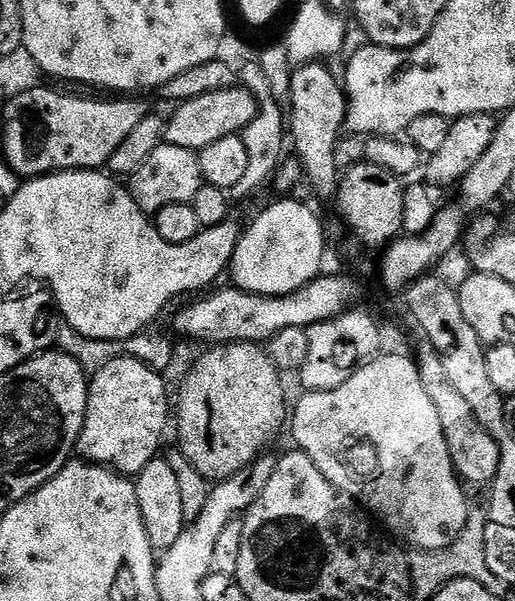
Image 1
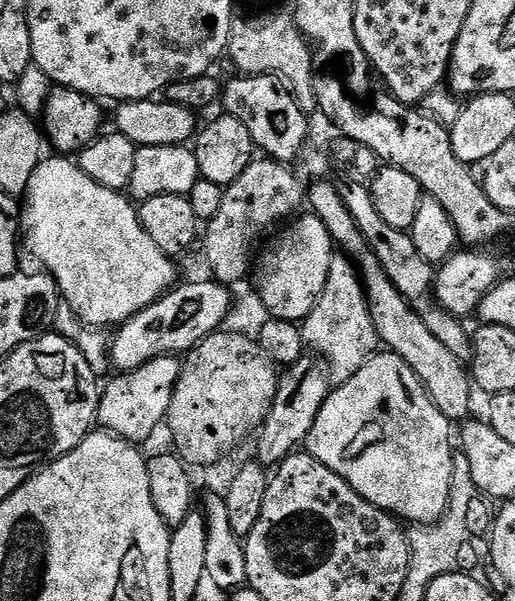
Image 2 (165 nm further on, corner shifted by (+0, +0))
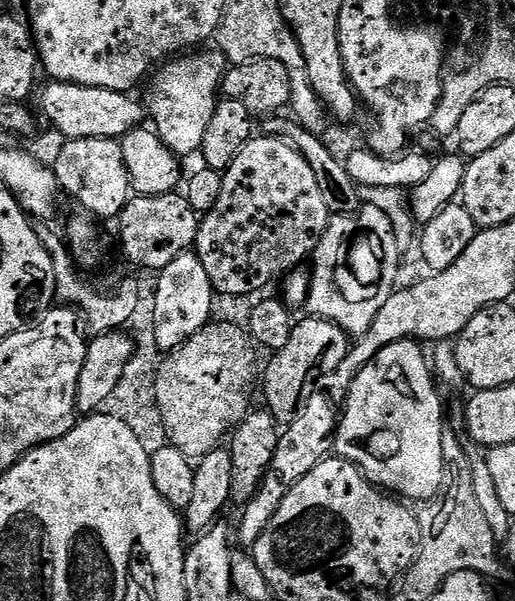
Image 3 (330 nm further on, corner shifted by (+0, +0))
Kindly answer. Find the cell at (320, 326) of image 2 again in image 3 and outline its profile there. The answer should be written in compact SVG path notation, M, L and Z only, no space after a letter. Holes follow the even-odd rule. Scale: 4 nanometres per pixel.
M364 206L360 211L353 212L351 216L333 215L328 221L326 234L322 234L310 261L312 286L308 295L307 311L312 311L309 313L315 319L329 320L331 324L337 324L343 332L348 333L349 337L362 337L370 330L378 312L382 310L387 299L392 296L394 276L399 269L394 229L382 211Z

